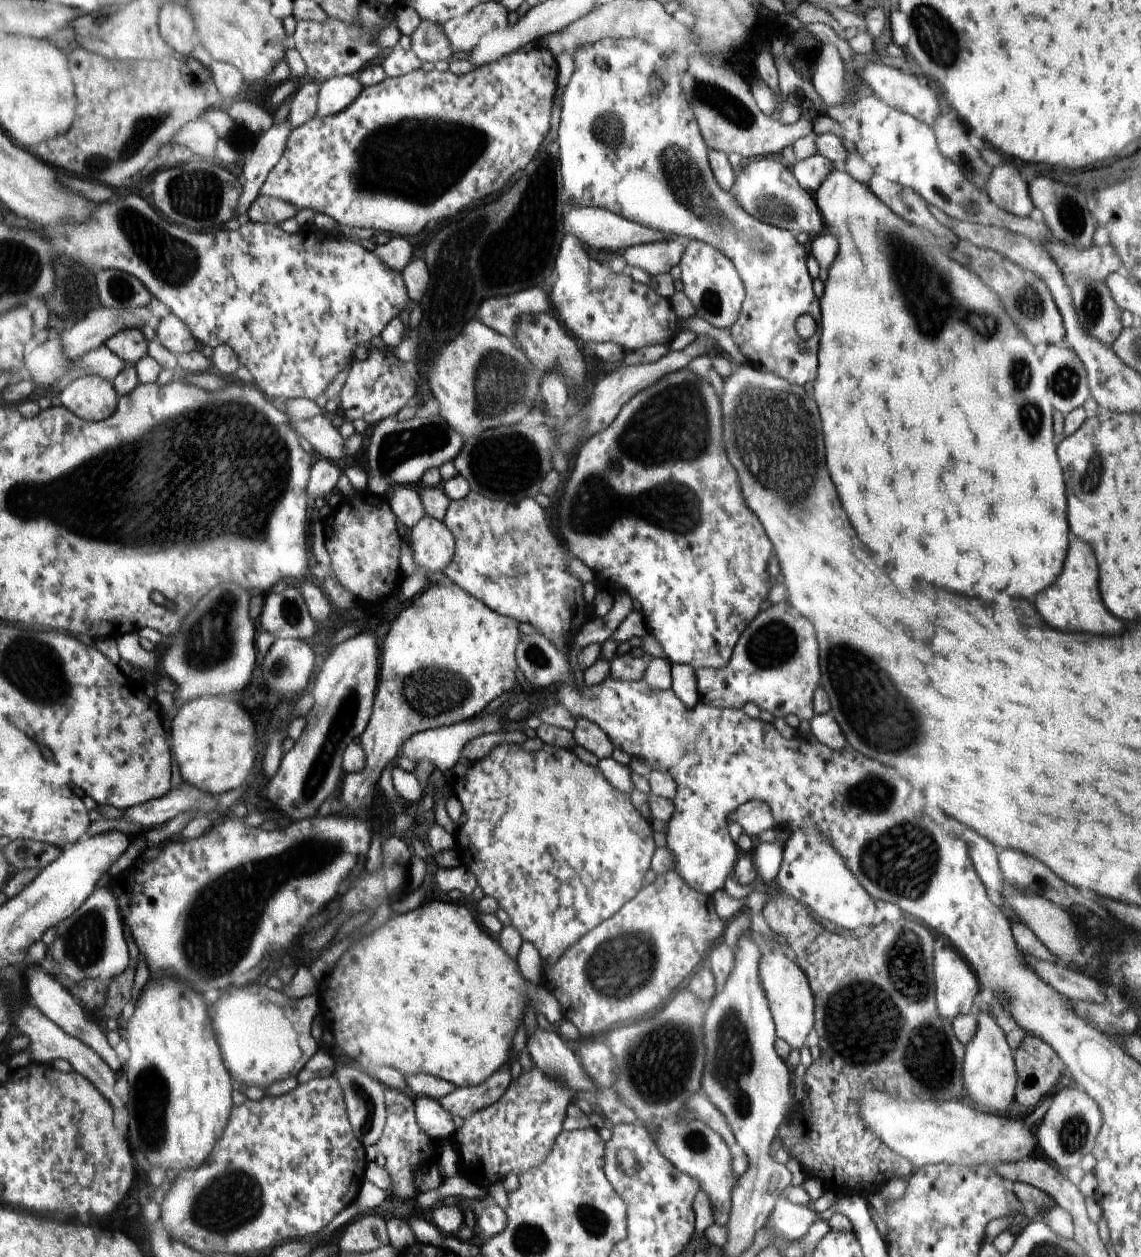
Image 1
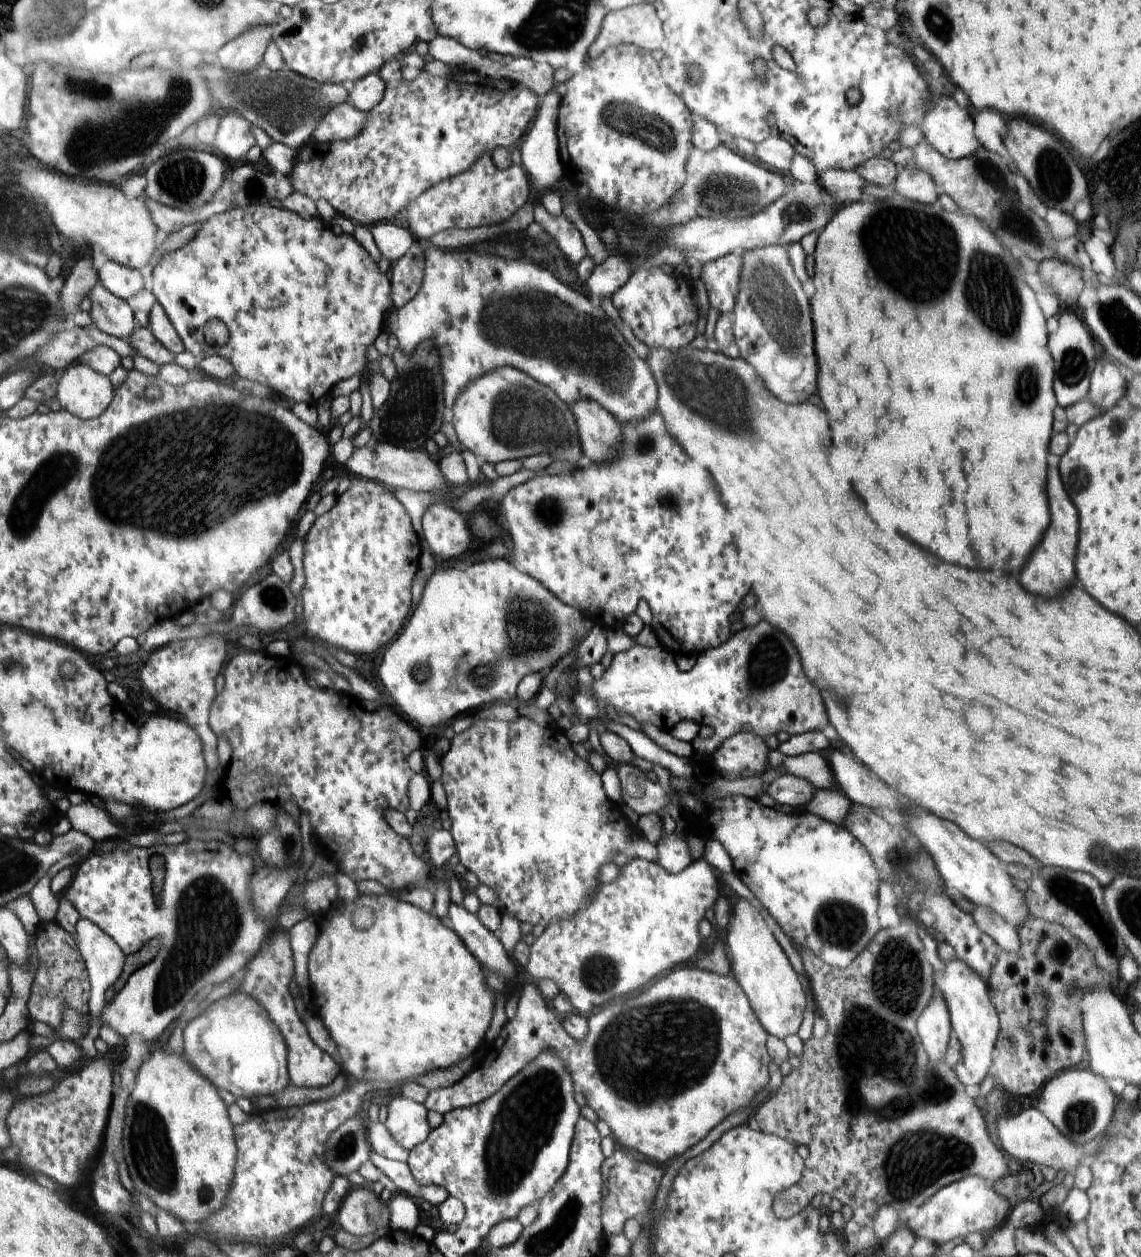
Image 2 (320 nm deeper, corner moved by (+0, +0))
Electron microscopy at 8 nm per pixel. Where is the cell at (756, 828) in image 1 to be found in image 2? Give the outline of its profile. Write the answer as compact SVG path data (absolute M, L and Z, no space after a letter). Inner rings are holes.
M786 773L776 777L766 790L778 804L788 804L797 809L806 807L816 791L817 788L807 780Z

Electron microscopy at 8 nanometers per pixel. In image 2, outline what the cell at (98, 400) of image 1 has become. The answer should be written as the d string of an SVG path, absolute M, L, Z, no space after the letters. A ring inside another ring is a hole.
M73 362L57 379L56 398L62 409L81 419L99 417L111 405L115 386L106 375L87 364Z

